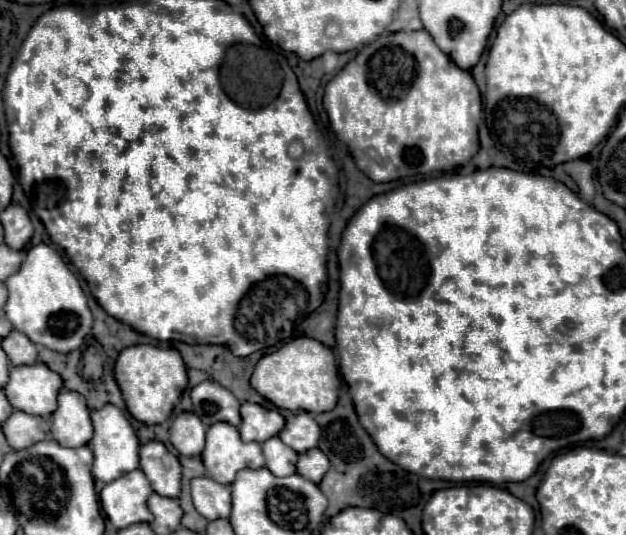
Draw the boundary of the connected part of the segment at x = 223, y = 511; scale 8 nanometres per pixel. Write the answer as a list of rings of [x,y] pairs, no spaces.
[[[200,476],[192,480],[192,500],[196,510],[208,518],[228,518],[230,516],[230,486],[218,484],[212,478]]]

